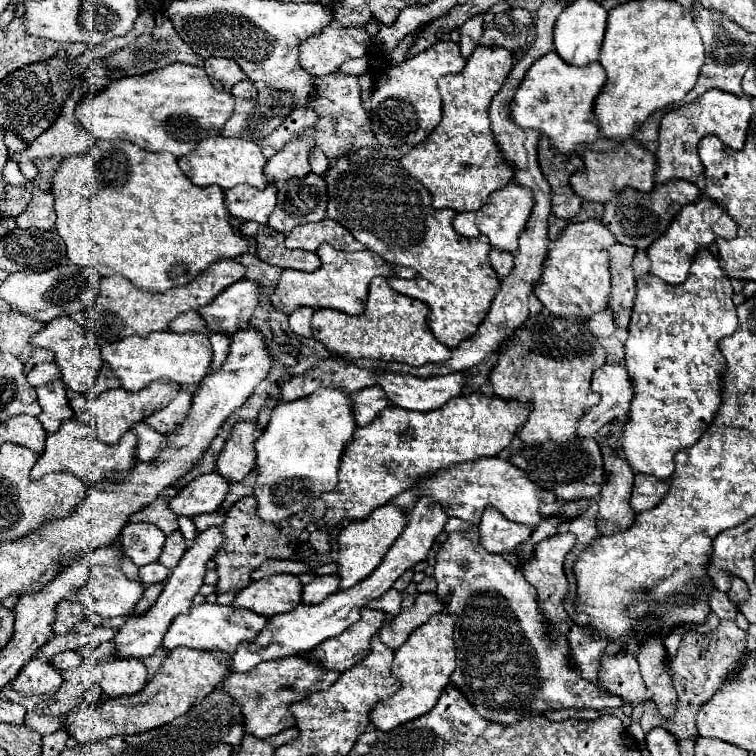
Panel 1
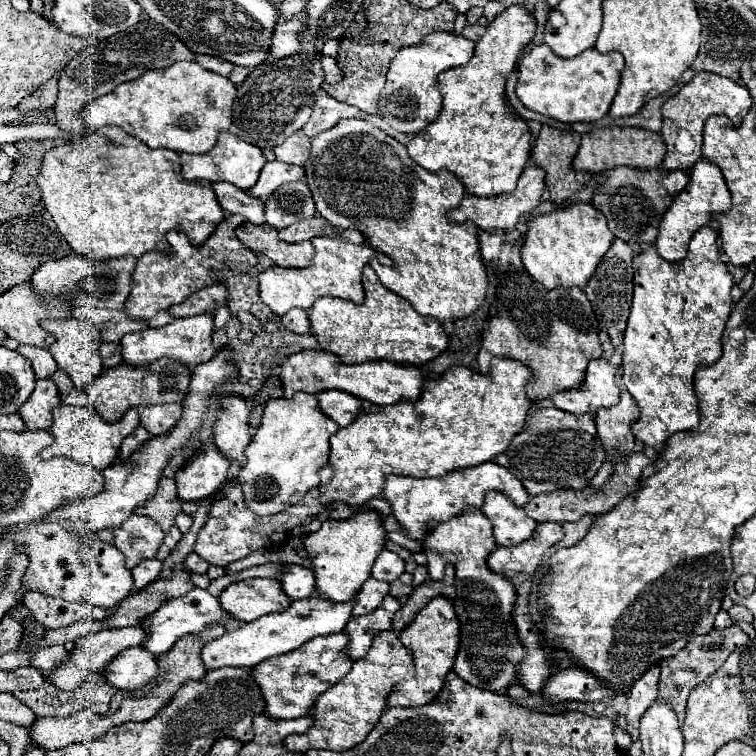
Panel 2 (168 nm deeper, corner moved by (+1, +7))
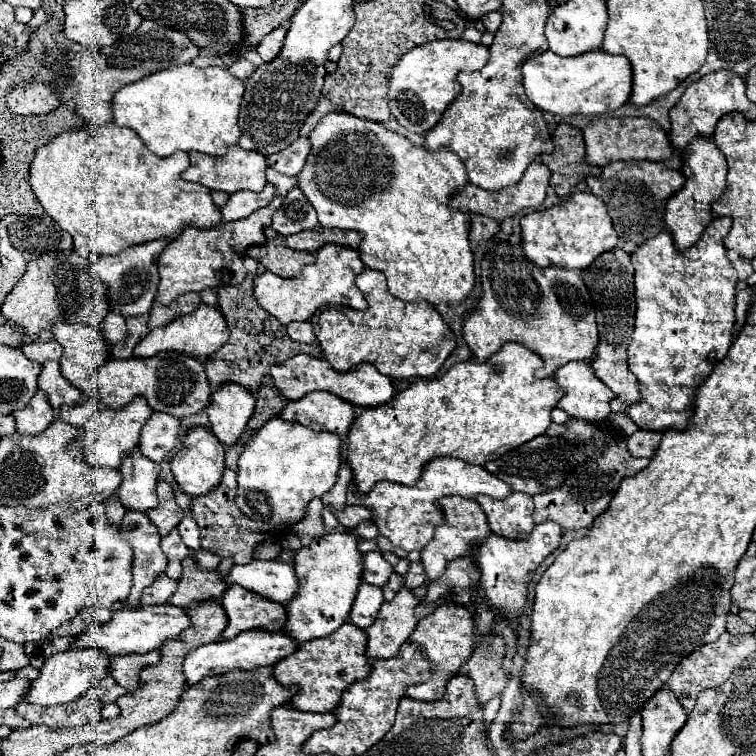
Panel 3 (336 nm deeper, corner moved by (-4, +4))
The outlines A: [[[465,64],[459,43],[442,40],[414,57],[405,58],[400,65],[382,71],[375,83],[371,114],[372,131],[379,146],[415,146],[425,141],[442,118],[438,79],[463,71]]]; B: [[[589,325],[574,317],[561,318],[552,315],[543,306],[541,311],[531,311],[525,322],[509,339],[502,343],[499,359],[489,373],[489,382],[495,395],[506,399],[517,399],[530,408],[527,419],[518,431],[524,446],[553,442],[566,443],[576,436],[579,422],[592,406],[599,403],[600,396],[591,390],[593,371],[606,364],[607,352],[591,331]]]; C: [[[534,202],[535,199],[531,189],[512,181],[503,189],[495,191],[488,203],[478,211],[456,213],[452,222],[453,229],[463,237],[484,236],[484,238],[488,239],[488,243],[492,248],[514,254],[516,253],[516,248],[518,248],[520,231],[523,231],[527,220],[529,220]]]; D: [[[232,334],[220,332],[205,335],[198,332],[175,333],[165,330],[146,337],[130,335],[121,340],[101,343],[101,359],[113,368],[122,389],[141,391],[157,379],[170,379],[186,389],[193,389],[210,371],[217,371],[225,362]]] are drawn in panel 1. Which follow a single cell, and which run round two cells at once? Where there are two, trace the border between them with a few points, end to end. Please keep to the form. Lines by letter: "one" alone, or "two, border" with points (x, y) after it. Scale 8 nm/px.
A: one
B: one
C: one
D: two, border (208, 335), (207, 338), (212, 351), (212, 358), (208, 367), (210, 370)

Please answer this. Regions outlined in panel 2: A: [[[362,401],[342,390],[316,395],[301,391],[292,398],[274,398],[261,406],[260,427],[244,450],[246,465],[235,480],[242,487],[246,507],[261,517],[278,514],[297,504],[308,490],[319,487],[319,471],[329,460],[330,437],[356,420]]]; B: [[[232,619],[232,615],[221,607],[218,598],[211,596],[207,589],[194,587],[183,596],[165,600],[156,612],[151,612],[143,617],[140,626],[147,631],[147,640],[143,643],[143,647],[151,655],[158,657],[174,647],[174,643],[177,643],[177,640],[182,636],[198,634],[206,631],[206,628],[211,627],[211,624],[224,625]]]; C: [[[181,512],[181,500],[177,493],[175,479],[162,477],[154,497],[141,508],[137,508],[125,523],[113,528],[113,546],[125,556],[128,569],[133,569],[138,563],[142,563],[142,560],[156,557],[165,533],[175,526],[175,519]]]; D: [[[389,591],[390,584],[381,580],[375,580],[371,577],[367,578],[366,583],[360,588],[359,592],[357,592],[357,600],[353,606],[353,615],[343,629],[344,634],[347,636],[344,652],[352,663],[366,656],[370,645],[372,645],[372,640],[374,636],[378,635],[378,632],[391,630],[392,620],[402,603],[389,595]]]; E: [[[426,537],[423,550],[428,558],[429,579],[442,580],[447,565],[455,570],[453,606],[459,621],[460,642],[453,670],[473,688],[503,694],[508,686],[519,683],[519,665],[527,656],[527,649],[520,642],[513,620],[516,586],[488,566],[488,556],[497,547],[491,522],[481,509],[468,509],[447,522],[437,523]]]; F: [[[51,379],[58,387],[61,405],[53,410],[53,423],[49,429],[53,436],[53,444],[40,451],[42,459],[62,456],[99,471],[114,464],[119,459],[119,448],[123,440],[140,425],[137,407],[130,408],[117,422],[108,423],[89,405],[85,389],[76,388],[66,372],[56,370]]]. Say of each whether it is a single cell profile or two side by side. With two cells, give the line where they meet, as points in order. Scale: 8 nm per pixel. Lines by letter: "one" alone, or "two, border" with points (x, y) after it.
A: two, border (315, 395), (318, 406), (340, 426)
B: one
C: two, border (134, 513), (150, 517), (164, 533)
D: two, border (389, 595), (372, 611), (362, 615), (353, 615)
E: one
F: two, border (61, 404), (75, 405), (89, 406)

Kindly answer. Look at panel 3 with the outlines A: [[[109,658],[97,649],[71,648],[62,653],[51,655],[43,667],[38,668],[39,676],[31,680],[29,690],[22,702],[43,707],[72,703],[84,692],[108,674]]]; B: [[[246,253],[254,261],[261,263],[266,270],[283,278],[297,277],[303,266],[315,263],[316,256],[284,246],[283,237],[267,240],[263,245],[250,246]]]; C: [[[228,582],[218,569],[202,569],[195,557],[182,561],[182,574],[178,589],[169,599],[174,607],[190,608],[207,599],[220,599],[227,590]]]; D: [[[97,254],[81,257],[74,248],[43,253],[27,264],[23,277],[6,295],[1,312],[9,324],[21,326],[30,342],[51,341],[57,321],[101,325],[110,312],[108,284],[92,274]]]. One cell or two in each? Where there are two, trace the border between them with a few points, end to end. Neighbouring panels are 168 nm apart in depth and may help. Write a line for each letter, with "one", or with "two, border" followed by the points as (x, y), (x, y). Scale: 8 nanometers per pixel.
A: one
B: one
C: one
D: one

